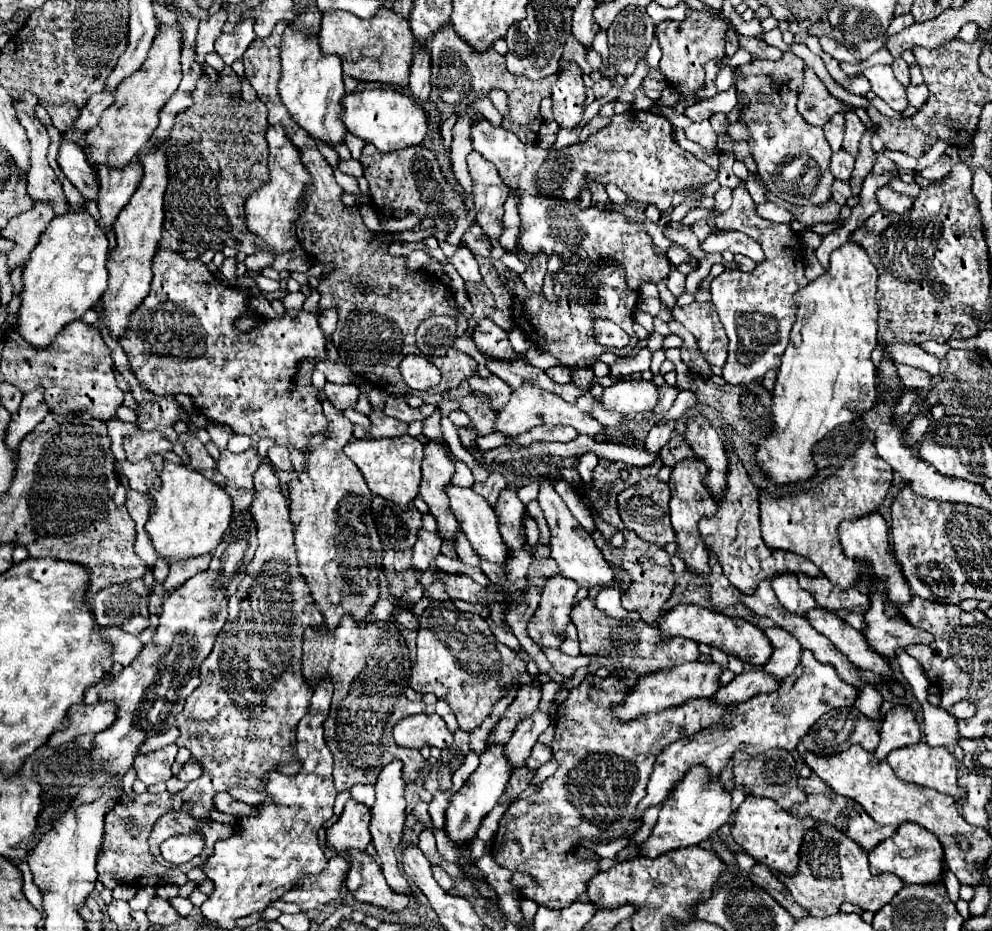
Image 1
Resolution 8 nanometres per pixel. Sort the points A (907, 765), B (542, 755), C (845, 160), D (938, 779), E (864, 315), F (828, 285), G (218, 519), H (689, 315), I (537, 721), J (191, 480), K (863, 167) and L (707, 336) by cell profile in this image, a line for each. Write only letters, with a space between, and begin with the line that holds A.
A D
B
C
E F
G J
H L
I
K

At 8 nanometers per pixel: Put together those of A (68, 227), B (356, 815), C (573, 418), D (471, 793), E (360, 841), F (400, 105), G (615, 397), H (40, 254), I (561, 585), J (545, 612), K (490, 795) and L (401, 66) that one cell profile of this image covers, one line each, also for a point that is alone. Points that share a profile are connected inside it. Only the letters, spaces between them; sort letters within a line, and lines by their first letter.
A H
B E
C
D K
F
G
I J
L

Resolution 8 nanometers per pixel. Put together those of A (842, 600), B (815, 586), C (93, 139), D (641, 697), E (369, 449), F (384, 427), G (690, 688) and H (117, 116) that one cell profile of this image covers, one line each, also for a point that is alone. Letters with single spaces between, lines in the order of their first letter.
A B
C H
D G
E
F

